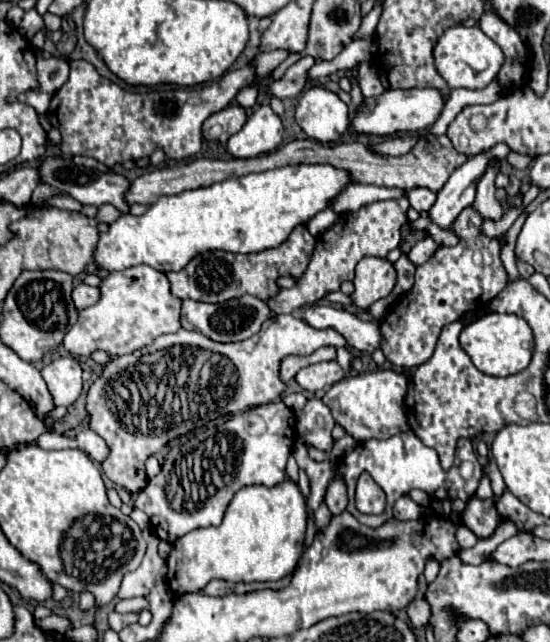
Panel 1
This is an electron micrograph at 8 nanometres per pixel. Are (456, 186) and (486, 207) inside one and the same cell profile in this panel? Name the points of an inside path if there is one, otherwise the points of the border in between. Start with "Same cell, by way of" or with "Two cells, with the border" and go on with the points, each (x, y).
Two cells, with the border (471, 206), (474, 203), (475, 193), (478, 184), (482, 179), (483, 173), (486, 173), (487, 167), (493, 161), (500, 162)

